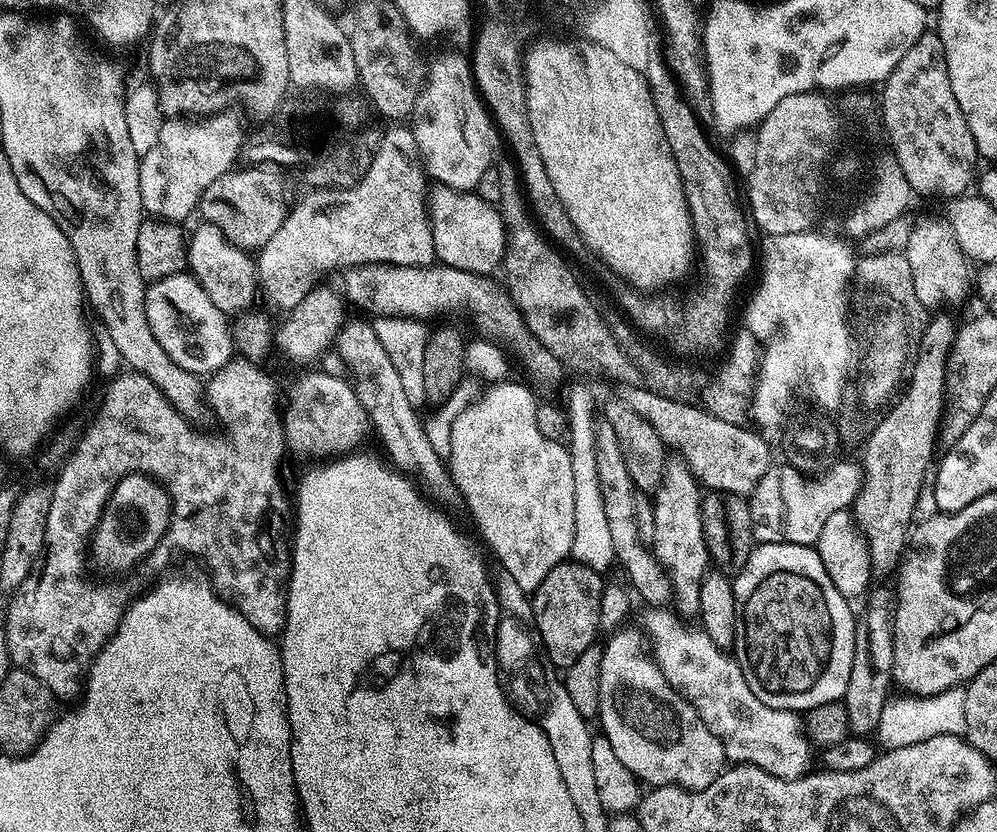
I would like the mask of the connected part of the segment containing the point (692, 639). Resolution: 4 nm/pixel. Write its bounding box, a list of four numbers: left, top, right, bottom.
[643,606,810,780]

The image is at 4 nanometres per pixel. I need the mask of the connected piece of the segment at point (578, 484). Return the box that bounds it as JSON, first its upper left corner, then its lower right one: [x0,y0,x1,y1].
[566,392,616,574]

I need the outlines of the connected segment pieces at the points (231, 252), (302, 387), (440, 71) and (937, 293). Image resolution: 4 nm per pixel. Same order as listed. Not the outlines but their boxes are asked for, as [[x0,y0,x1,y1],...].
[[187,222,258,314],[282,372,370,462],[410,50,498,192],[902,219,974,310]]

